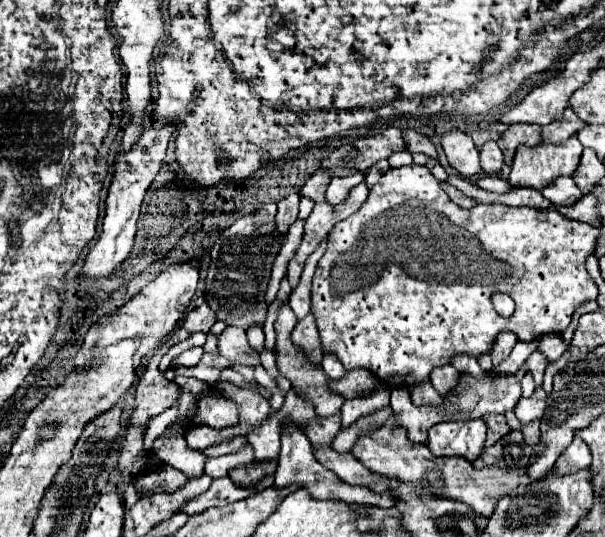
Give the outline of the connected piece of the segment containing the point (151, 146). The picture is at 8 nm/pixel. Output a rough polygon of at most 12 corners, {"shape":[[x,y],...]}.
{"shape":[[174,124],[146,129],[116,155],[104,227],[84,277],[110,277],[130,255],[140,203]]}

